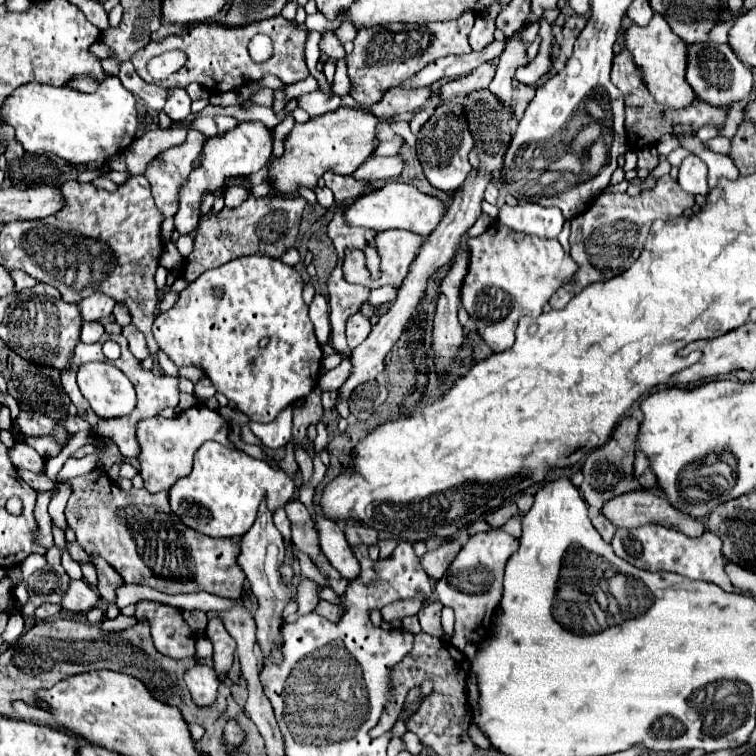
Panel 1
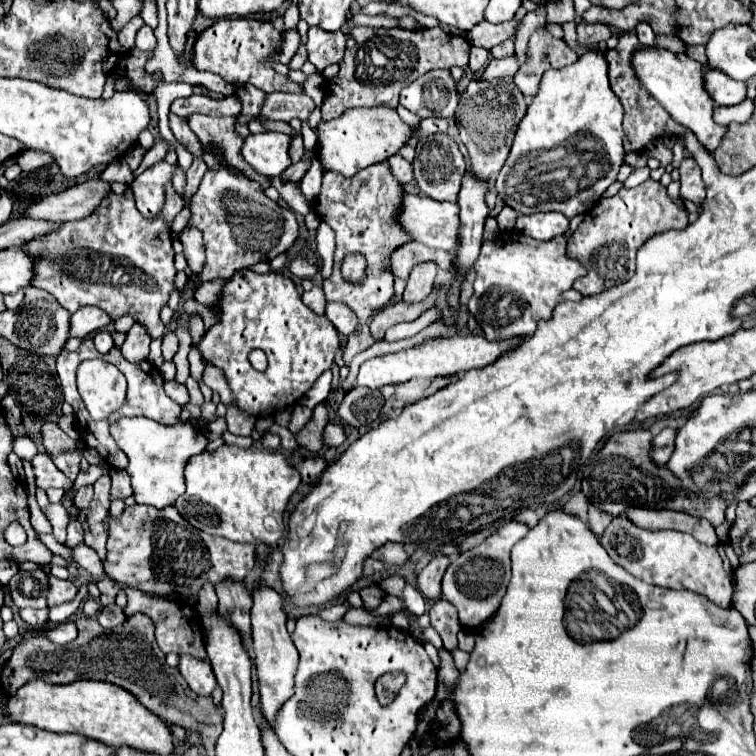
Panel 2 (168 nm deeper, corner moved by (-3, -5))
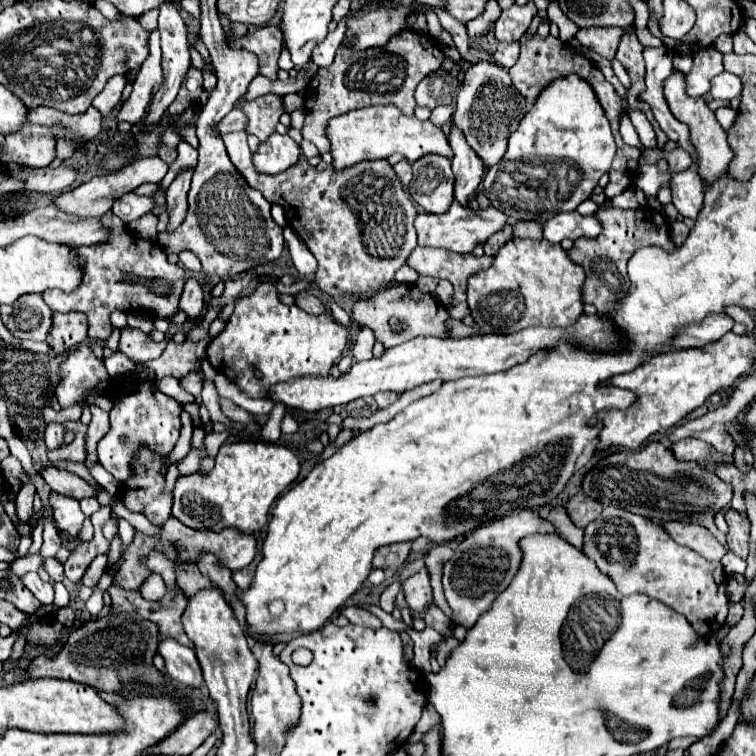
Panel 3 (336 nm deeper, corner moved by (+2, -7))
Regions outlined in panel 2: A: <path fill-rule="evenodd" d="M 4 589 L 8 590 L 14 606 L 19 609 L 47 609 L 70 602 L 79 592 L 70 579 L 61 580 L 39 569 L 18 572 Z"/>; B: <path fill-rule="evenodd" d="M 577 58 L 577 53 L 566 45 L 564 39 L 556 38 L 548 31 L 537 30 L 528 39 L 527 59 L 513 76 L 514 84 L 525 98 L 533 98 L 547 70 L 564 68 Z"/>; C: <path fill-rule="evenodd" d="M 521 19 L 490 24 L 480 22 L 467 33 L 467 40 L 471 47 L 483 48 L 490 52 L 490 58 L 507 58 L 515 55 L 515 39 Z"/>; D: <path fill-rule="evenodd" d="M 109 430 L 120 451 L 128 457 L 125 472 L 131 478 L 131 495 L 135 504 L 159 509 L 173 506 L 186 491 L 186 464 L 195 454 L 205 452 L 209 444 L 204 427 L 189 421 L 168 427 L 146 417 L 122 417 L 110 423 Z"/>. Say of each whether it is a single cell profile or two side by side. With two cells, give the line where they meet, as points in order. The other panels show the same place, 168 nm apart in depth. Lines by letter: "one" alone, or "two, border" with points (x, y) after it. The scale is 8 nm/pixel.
A: two, border (50, 576), (46, 592), (48, 606)
B: one
C: two, border (514, 21), (512, 30), (507, 38), (497, 43), (489, 51)
D: one

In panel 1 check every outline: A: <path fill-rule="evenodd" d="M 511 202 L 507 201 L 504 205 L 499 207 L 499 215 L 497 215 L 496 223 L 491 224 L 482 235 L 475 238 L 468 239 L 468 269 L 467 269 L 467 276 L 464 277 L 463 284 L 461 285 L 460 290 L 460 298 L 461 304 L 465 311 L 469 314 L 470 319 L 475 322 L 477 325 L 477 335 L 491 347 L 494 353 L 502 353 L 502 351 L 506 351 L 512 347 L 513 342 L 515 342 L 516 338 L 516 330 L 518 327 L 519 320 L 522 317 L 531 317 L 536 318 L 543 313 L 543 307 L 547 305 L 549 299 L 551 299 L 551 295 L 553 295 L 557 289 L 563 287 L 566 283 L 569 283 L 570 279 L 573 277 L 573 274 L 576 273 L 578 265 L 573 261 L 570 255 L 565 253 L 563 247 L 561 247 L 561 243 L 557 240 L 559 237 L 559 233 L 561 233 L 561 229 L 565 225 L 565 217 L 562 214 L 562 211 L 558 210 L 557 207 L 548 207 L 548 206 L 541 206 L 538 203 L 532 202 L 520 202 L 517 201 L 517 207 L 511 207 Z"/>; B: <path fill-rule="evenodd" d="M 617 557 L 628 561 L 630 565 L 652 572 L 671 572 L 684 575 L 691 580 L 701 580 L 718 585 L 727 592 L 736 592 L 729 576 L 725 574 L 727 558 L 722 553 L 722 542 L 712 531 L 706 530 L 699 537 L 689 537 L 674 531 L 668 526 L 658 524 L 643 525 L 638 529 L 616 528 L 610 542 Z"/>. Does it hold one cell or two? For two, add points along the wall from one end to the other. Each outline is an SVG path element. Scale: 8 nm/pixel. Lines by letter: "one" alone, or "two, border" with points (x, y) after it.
A: two, border (495, 223), (520, 232), (537, 234), (542, 238), (556, 238)
B: one

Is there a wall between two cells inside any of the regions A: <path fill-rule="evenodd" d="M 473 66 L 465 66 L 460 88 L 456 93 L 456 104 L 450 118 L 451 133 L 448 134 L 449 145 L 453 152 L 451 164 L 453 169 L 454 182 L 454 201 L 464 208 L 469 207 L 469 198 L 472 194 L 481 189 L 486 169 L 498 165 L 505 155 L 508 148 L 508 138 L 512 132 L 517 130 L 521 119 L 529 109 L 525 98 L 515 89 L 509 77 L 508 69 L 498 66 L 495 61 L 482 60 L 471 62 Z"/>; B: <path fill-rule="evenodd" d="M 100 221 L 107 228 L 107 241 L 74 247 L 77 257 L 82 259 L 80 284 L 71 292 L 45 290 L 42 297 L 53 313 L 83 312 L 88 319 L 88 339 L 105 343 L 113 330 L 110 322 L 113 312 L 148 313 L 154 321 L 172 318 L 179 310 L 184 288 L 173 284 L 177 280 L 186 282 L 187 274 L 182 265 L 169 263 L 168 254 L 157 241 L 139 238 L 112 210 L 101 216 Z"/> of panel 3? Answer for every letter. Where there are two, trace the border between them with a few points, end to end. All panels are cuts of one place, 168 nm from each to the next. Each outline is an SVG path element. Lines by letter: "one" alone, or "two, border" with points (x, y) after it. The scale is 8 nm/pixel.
A: two, border (452, 125), (462, 134), (463, 139), (486, 168)
B: one

